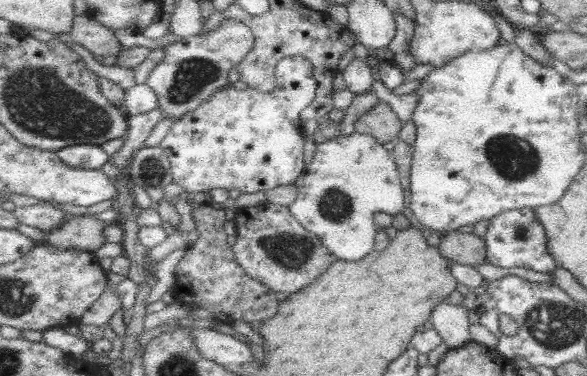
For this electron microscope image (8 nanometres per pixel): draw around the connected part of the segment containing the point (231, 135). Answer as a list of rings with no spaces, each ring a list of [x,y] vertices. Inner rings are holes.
[[[302,55],[284,58],[276,77],[277,85],[272,93],[228,86],[202,107],[175,121],[162,146],[173,164],[175,181],[187,192],[235,188],[242,193],[266,193],[298,182],[308,167],[303,112],[317,99],[319,81],[315,77],[315,65]]]

